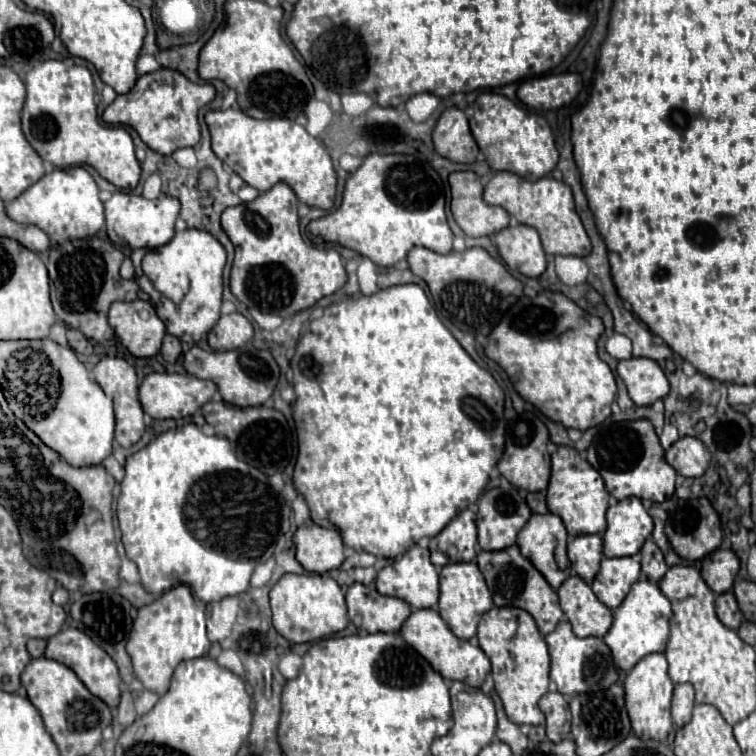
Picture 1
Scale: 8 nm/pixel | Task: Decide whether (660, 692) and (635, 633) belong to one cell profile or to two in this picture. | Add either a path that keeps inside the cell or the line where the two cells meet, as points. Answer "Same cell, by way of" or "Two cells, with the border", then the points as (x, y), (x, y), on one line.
Two cells, with the border (624, 674), (631, 671), (631, 668), (641, 658), (647, 656), (647, 654), (664, 653)

